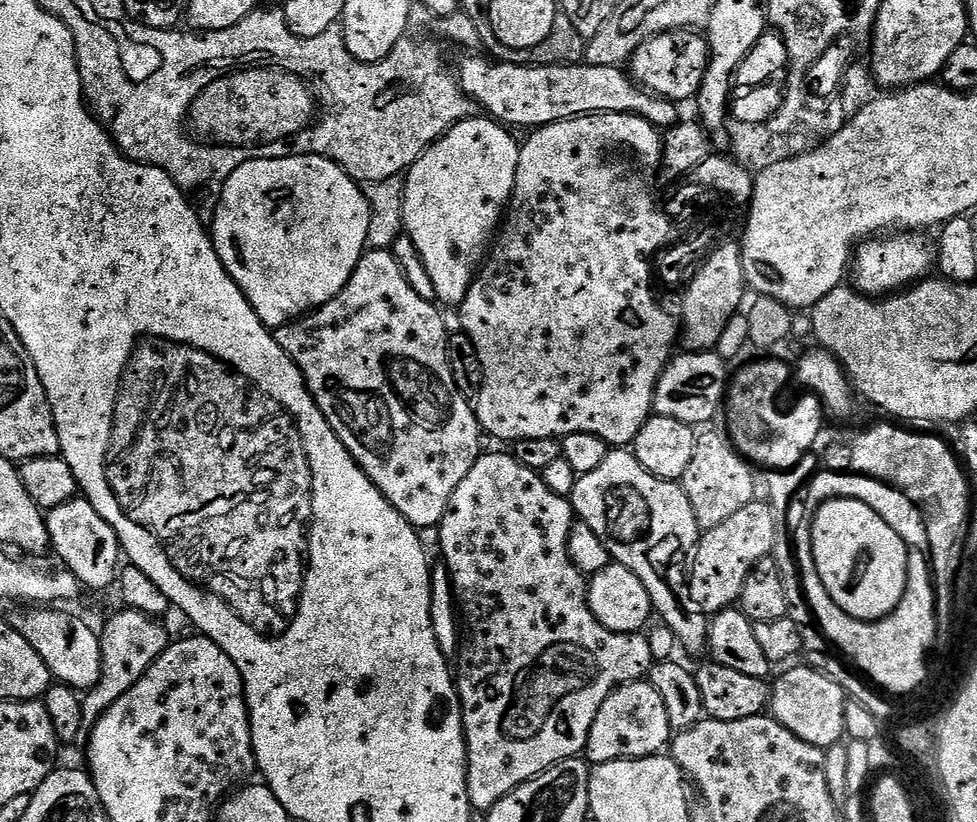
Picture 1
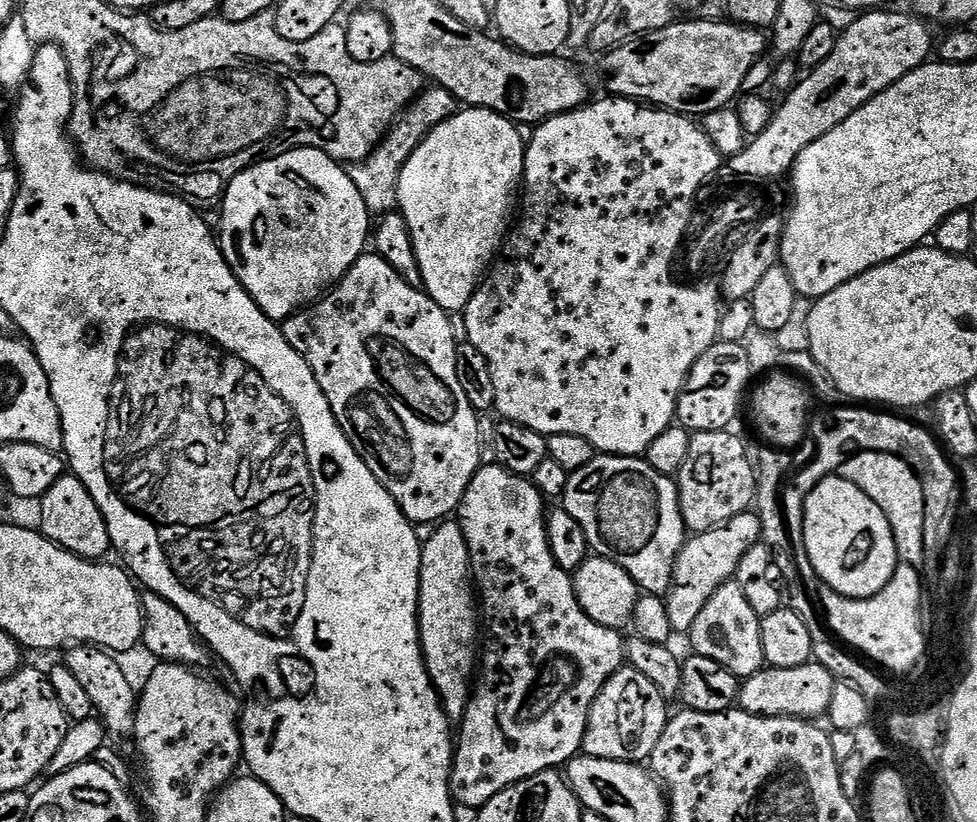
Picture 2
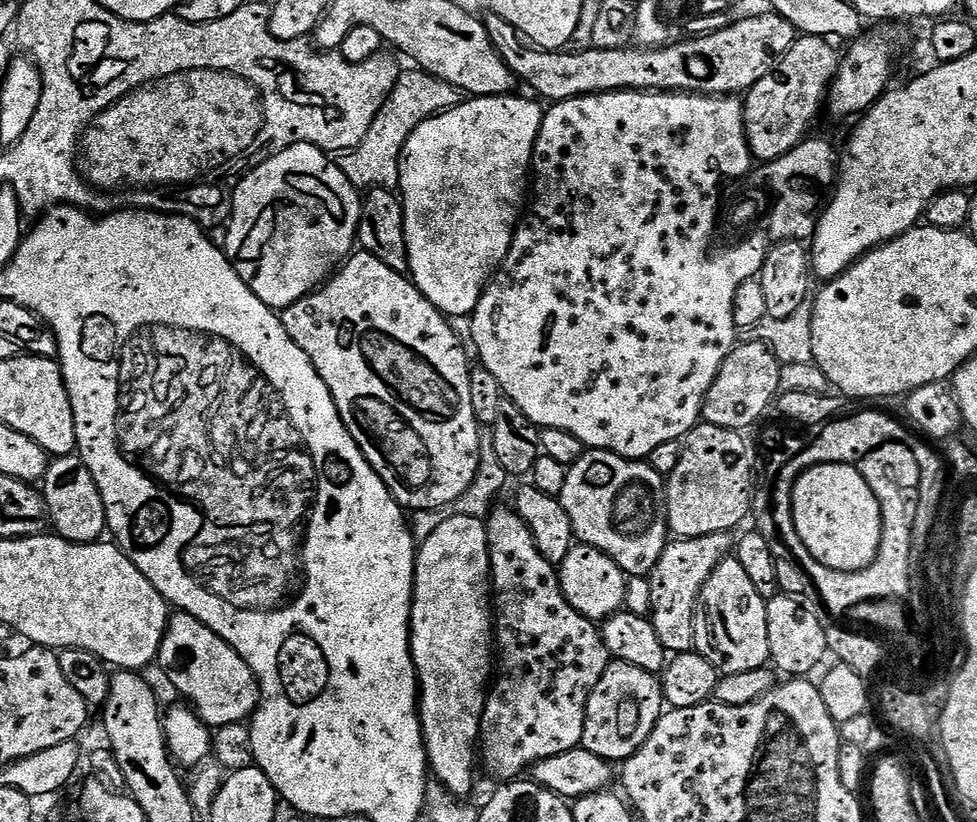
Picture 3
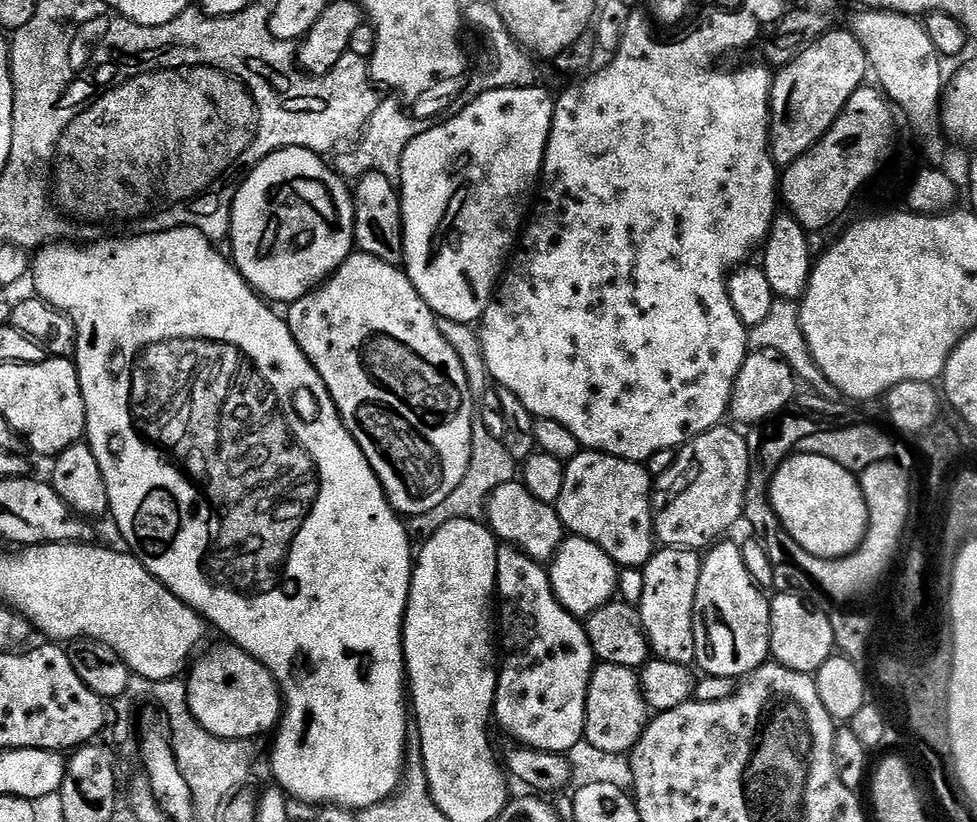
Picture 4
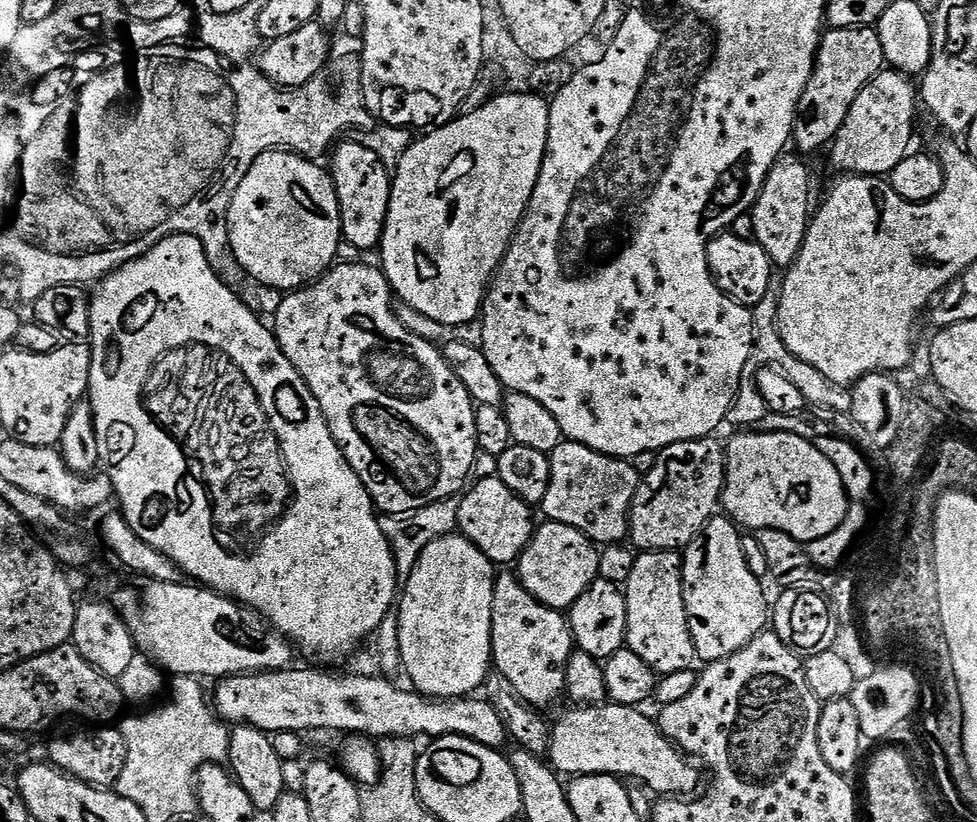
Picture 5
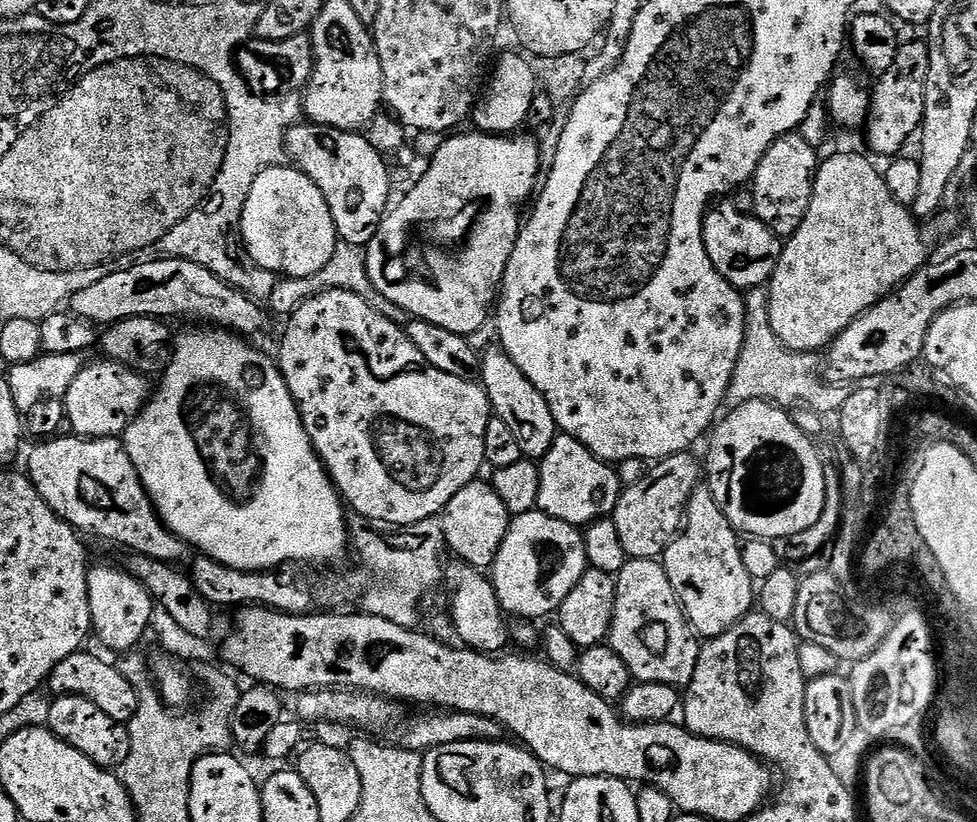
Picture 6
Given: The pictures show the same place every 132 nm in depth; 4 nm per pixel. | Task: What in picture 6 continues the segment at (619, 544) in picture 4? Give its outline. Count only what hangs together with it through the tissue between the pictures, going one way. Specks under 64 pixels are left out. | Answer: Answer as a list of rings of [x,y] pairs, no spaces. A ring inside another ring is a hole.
[[[557,435],[552,449],[539,461],[538,508],[548,516],[567,524],[587,526],[611,517],[620,500],[622,485],[617,469],[609,461],[599,460],[582,442],[572,436]]]

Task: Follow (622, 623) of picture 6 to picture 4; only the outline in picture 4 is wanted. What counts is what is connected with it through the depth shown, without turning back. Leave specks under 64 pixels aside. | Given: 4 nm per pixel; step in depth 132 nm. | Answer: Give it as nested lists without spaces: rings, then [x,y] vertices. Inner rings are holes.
[[[664,546],[653,551],[647,564],[643,565],[644,585],[638,611],[648,647],[655,659],[685,666],[691,665],[696,659],[692,615],[701,559],[701,553],[691,548]]]

